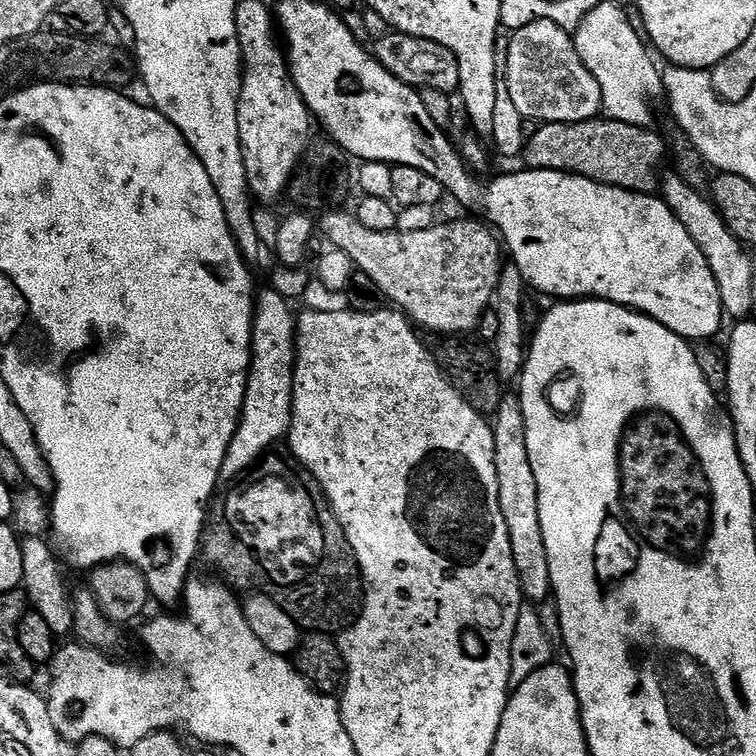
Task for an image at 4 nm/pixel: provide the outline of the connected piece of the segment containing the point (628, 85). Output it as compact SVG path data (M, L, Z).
M601 2L597 8L590 10L590 14L586 14L586 18L575 30L574 39L578 58L582 58L586 70L590 70L590 74L594 74L597 84L600 85L600 103L603 115L610 120L647 128L653 123L651 121L652 99L660 92L660 72L656 69L655 62L652 61L653 53L650 51L649 45L643 44L641 39L634 34L631 24L630 16L627 16L618 5Z

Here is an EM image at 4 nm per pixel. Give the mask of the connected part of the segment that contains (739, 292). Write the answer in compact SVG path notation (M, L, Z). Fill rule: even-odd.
M668 174L662 180L662 199L668 209L686 226L686 234L694 238L698 250L706 258L710 270L714 274L714 282L718 282L718 294L722 298L725 313L732 318L744 318L752 308L752 260L743 244L739 244L730 234L726 222L717 212L715 204L707 195L696 193L675 174Z

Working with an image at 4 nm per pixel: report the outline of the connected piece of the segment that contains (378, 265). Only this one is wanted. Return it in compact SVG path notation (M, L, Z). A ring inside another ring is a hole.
M328 210L323 213L324 216L321 220L318 220L318 232L325 236L329 240L331 247L338 251L344 251L350 256L355 267L359 269L363 275L369 276L374 282L374 286L378 286L378 290L382 290L385 301L391 302L392 300L399 311L405 313L413 325L419 326L421 329L429 328L432 332L444 332L440 334L464 334L460 332L468 332L477 327L480 322L480 316L482 313L489 311L492 303L492 295L496 293L496 287L498 286L498 278L500 277L500 269L502 267L502 259L500 260L500 252L502 256L502 244L498 239L497 233L493 231L487 223L481 222L479 219L468 218L472 220L452 220L449 224L444 222L437 222L430 230L414 230L413 232L375 232L370 230L367 226L362 226L362 222L358 222L358 218L351 211L344 212L345 210Z

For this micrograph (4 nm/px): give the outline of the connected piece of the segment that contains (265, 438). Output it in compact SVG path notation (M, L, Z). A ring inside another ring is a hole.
M265 287L264 290L265 292L261 296L259 293L254 300L252 361L248 367L240 424L222 462L220 478L224 482L243 477L271 449L268 448L271 444L276 444L279 440L281 443L287 437L288 427L292 425L297 317L294 312L292 316L293 305L288 298L276 293L272 287Z

